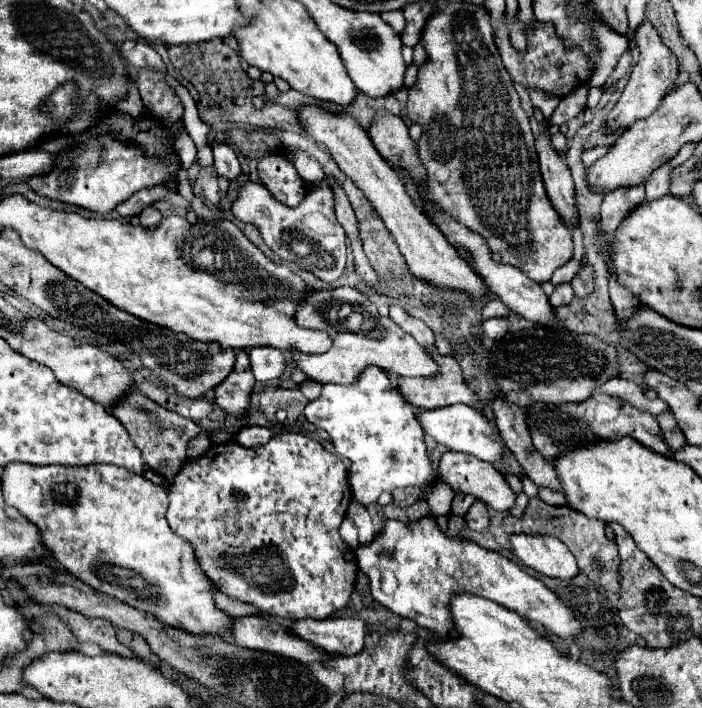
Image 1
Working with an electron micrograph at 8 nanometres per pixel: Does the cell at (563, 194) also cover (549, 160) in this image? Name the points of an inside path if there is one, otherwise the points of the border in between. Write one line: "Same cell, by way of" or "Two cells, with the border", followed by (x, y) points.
Same cell, by way of (564, 190)

